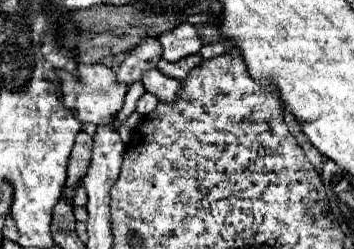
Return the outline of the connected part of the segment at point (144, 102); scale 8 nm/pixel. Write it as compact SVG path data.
M146 92L146 94L138 100L136 112L138 112L140 116L146 116L146 114L150 114L150 110L156 108L156 104L158 104L158 98L154 98L154 94L148 94L148 92Z

